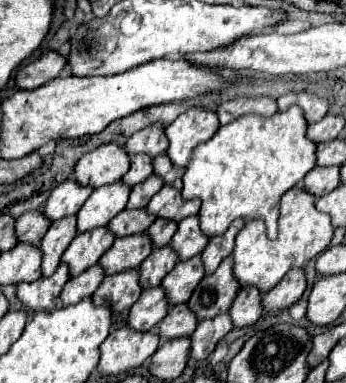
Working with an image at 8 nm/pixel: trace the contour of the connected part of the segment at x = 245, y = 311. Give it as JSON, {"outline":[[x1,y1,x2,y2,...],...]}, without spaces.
{"outline":[[246,286,246,290,240,290,230,308,230,316,232,316,232,322,236,328,254,324,262,316,262,312,264,312,262,294,258,294,258,290,254,290,254,286]]}

